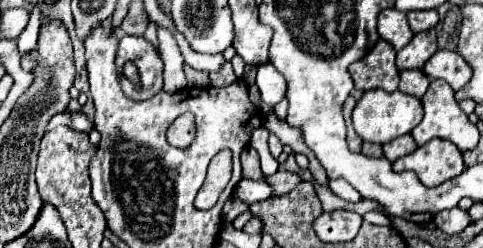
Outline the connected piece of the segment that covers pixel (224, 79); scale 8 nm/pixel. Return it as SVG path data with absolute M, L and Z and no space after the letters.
M227 61L219 71L209 73L209 79L211 79L211 85L213 85L213 87L227 87L227 85L231 85L237 77L235 77L235 73L233 73L231 63Z

